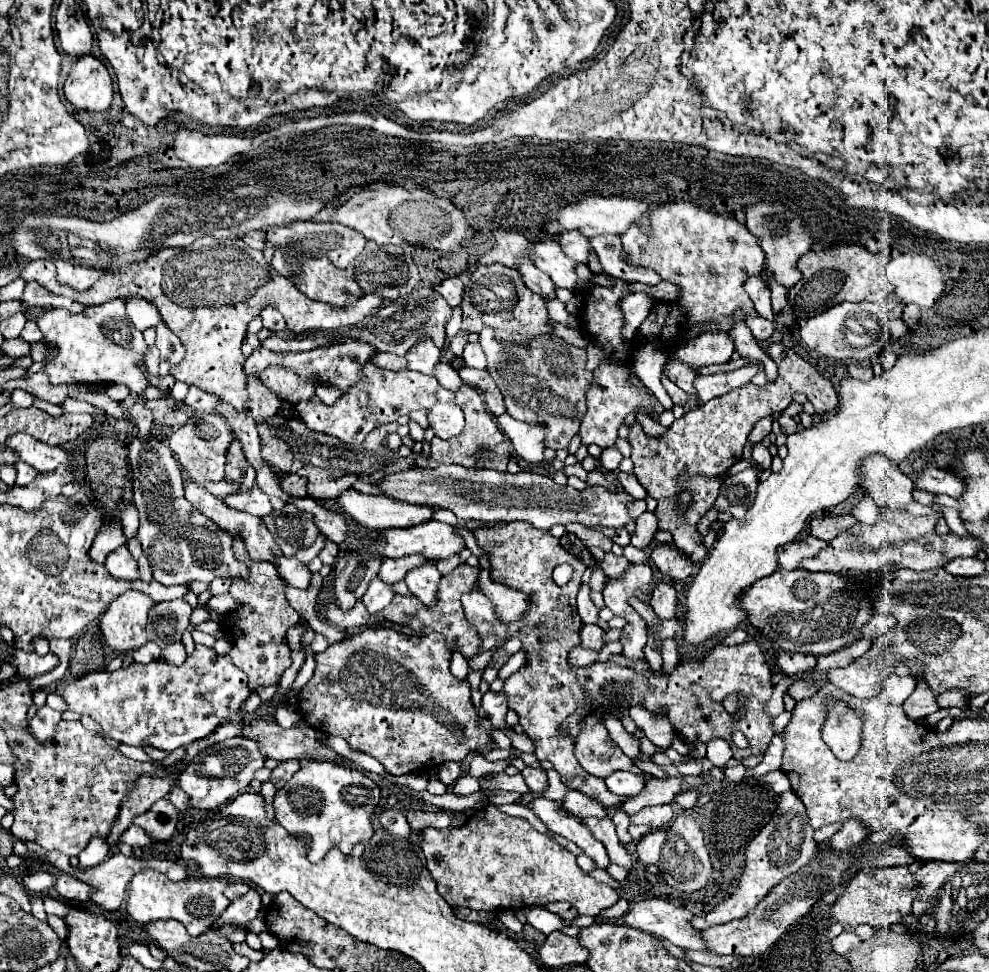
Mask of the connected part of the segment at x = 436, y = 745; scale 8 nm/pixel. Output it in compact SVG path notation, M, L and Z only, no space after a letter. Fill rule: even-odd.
M378 624L366 626L316 654L318 666L298 694L298 710L312 728L344 738L354 750L374 756L394 776L428 772L448 760L464 760L472 750L490 740L490 732L478 726L478 716L470 700L470 684L450 672L450 656L442 634L418 636ZM418 696L424 696L422 706L416 704Z

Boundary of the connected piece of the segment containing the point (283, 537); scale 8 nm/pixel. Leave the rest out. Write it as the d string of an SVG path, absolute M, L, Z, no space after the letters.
M288 504L280 512L274 510L272 514L264 516L262 522L270 528L270 534L284 556L294 556L298 550L312 546L322 534L314 524L314 516L294 508L294 504Z

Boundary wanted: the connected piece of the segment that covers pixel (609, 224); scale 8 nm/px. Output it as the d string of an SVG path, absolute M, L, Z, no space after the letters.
M606 196L606 198L584 198L578 204L568 204L564 208L560 208L558 212L558 222L560 226L564 226L566 230L578 228L584 236L594 238L600 234L618 234L622 236L632 224L636 224L642 232L650 234L650 206L648 202L642 200L634 200L634 198L620 198L620 196Z

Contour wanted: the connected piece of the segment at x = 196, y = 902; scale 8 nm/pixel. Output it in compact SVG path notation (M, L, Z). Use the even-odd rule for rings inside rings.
M144 870L134 876L128 892L128 914L140 922L156 922L156 920L180 920L192 936L208 932L214 922L226 910L230 900L224 896L224 890L230 882L226 878L188 878L182 882L174 882L156 870Z

